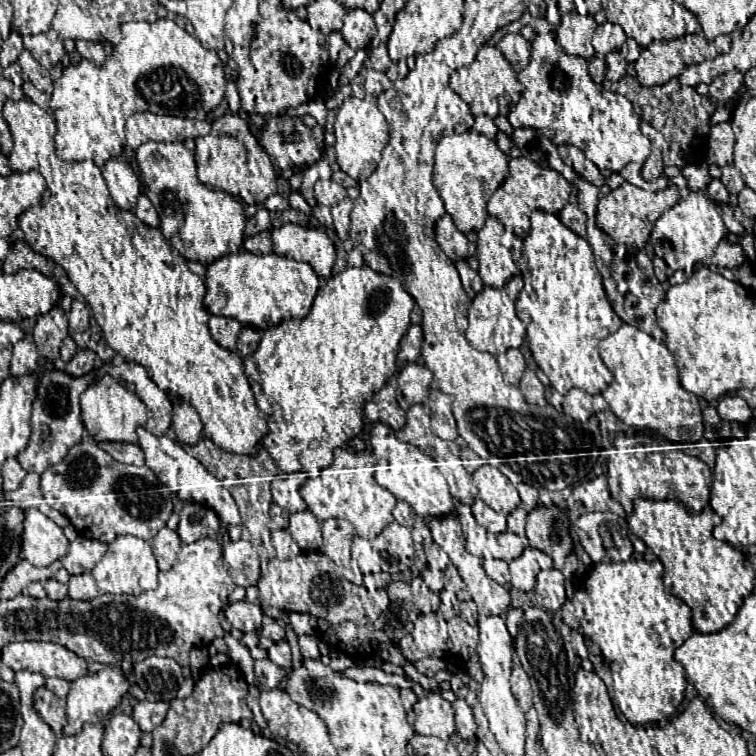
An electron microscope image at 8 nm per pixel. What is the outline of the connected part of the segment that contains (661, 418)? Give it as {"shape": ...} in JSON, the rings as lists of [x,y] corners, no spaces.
{"shape":[[[622,323],[616,333],[600,341],[598,351],[604,365],[614,375],[614,381],[608,385],[602,397],[618,419],[638,429],[652,429],[668,441],[702,439],[704,425],[700,401],[694,393],[680,385],[674,355],[662,341],[656,341],[652,335],[634,325]]]}

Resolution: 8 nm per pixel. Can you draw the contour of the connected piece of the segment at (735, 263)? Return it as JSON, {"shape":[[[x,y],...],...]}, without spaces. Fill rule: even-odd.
{"shape":[[[722,239],[712,255],[712,265],[718,269],[738,269],[746,263],[746,255],[738,243],[730,243],[728,239]]]}

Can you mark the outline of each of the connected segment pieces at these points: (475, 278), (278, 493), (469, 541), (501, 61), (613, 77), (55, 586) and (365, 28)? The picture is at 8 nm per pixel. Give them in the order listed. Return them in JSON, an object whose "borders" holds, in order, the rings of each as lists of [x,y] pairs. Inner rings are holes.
{"borders":[[[[464,259],[456,261],[456,269],[458,269],[458,273],[460,273],[464,291],[468,293],[470,299],[474,299],[474,297],[482,291],[482,287],[484,287],[484,285],[482,285],[482,279],[480,279],[480,275],[478,275],[478,271],[474,271]]],[[[302,471],[300,473],[288,473],[284,477],[276,477],[270,485],[274,503],[280,505],[288,513],[306,511],[306,503],[298,493],[298,489],[302,487],[304,481],[306,481],[306,475]]],[[[468,505],[458,507],[458,519],[462,525],[466,549],[476,557],[492,555],[492,557],[500,557],[504,561],[512,561],[524,549],[524,545],[516,533],[508,531],[508,533],[500,533],[500,535],[490,535],[482,525],[476,523]]],[[[484,45],[478,51],[472,65],[462,67],[454,75],[450,75],[450,87],[468,103],[474,117],[488,115],[494,119],[498,115],[508,115],[516,107],[516,103],[522,95],[522,85],[516,79],[514,69],[506,61],[506,57],[500,53],[500,49],[492,47],[492,45]]],[[[612,51],[606,55],[606,77],[614,83],[626,75],[628,61],[620,55],[620,51]]],[[[48,579],[48,581],[44,583],[44,589],[46,589],[46,593],[48,593],[50,599],[66,599],[66,597],[68,597],[66,585],[64,585],[64,583],[58,583],[56,579]]],[[[364,9],[348,11],[348,15],[344,19],[344,27],[340,29],[340,33],[346,39],[346,43],[352,49],[368,47],[372,37],[374,37],[374,31],[376,31],[376,23],[374,23],[372,15],[366,13]]]]}

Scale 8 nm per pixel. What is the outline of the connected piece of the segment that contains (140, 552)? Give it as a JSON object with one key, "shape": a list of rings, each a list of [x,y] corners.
{"shape":[[[120,535],[116,537],[114,543],[108,545],[106,555],[96,563],[92,569],[92,577],[98,583],[98,589],[102,593],[130,593],[130,595],[140,595],[148,589],[158,587],[158,563],[152,553],[152,547],[148,541],[134,537],[134,535]]]}

